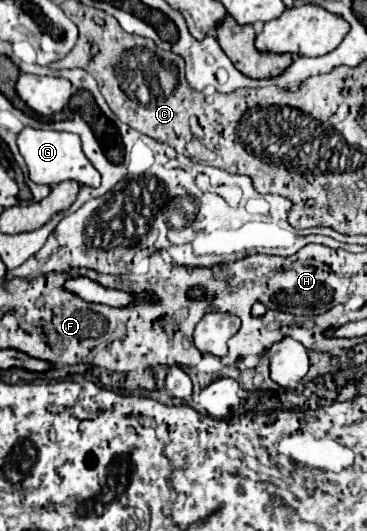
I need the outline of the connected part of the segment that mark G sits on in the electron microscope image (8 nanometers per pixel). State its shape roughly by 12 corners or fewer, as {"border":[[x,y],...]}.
{"border":[[23,128],[17,146],[35,184],[75,180],[101,174],[77,134]]}

